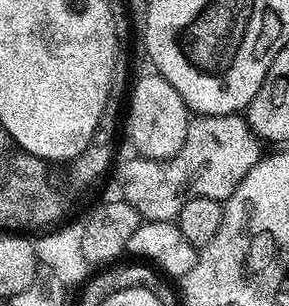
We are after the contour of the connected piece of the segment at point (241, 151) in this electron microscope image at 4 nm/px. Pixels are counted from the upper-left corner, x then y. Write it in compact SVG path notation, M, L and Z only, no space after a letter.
M198 114L190 117L187 128L187 140L179 152L170 158L142 158L133 159L121 170L121 194L124 201L129 202L141 213L147 222L172 222L179 216L180 209L193 197L210 197L211 200L224 203L230 198L251 168L263 156L262 139L249 127L248 121L241 114Z

